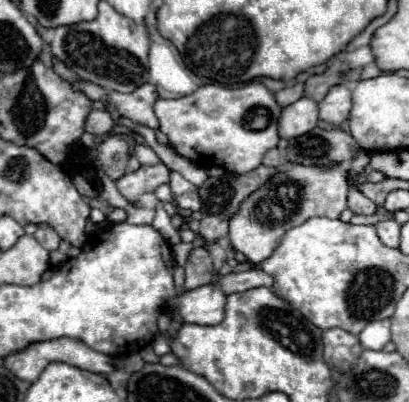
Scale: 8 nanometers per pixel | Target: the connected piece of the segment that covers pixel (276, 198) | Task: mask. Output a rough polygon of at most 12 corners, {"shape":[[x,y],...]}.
{"shape":[[288,164],[230,218],[252,264],[284,232],[346,210],[344,164]]}

